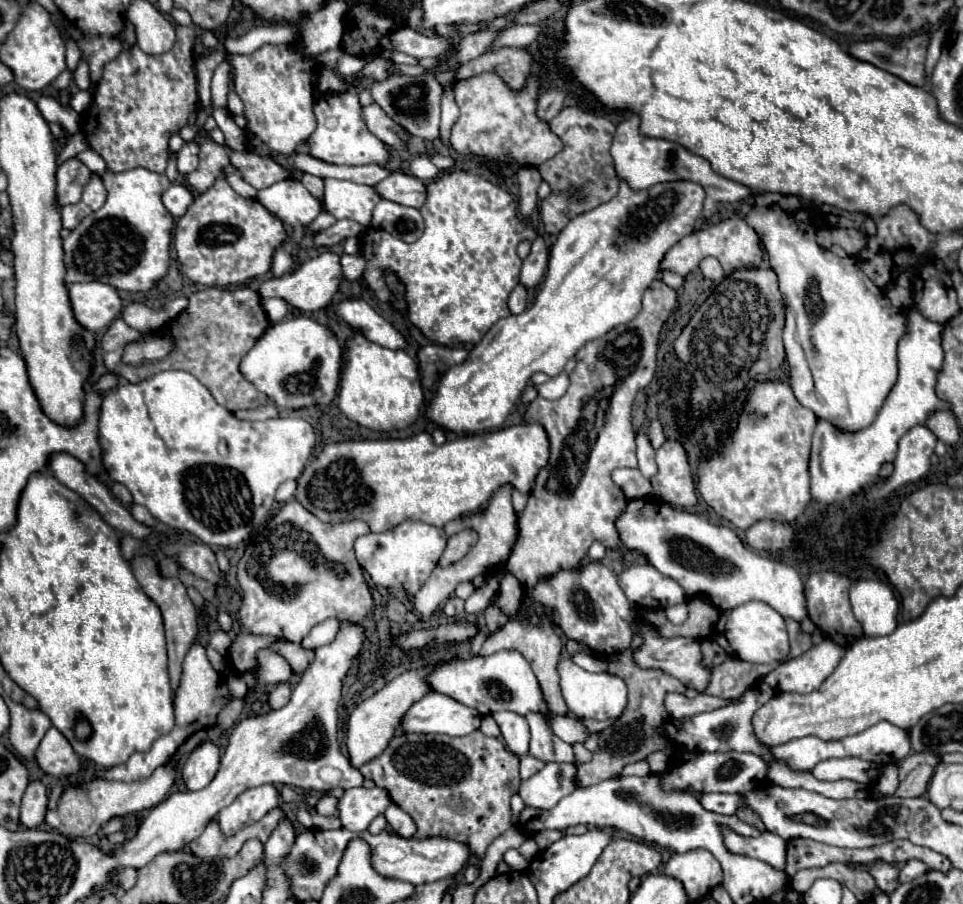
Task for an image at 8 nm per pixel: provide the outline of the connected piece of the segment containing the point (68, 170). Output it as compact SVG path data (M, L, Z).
M75 158L65 160L59 170L57 170L57 198L59 204L77 204L77 200L81 200L81 192L85 188L85 184L91 180L93 172L77 162Z

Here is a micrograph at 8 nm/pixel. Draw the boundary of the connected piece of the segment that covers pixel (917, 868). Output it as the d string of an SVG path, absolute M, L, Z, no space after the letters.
M909 860L909 862L901 868L899 880L901 880L901 882L909 882L909 880L915 880L915 878L927 874L927 872L929 872L929 866L927 866L927 864L923 864L921 860Z

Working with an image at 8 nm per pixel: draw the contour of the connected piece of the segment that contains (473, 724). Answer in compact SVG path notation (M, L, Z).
M431 692L409 708L401 726L405 732L467 736L479 728L481 718L483 716L475 708L465 706L447 694Z

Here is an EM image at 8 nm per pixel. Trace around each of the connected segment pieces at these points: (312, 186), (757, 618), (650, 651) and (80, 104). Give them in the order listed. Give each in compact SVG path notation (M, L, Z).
M303 174L303 182L305 182L305 188L317 196L317 198L323 198L323 180L317 178L317 176L311 176L311 174Z
M747 602L733 610L727 610L719 616L717 622L717 644L733 658L753 662L753 664L771 664L785 662L789 656L789 636L785 620L765 602Z
M645 632L645 644L637 650L637 664L641 668L661 668L663 672L669 672L677 680L681 680L687 688L693 688L697 692L703 692L709 686L711 680L711 668L703 664L701 646L693 638L673 638L673 640L661 640L655 632Z
M77 92L77 94L71 98L71 102L69 102L69 106L71 106L75 112L83 112L89 104L91 104L91 94L89 94L89 92Z

